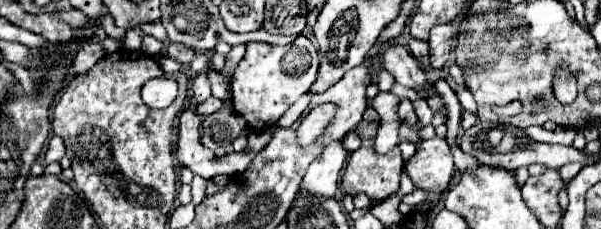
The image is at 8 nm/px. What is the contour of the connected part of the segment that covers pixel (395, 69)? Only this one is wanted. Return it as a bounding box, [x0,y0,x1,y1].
[384,46,448,114]

